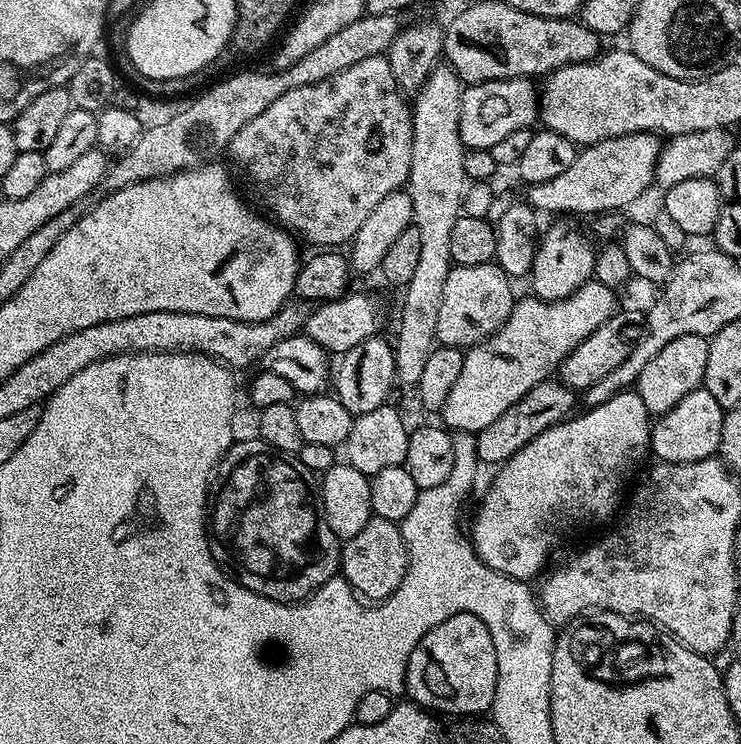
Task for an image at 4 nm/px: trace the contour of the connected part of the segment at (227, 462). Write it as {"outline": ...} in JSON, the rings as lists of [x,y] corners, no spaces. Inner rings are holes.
{"outline":[[[253,438],[253,440],[240,440],[228,447],[228,452],[221,458],[214,472],[214,495],[210,500],[210,536],[215,543],[212,544],[212,556],[218,561],[221,568],[227,570],[232,579],[238,581],[246,590],[254,594],[262,594],[271,600],[278,600],[281,604],[299,602],[306,596],[319,590],[332,576],[340,570],[340,549],[342,541],[339,536],[330,530],[330,526],[324,517],[324,509],[320,506],[320,490],[318,487],[317,473],[311,472],[306,466],[302,466],[299,455],[269,448],[265,440]]]}

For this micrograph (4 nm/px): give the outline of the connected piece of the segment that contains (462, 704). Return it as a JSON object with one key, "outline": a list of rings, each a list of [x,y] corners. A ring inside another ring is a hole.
{"outline":[[[453,611],[410,654],[406,692],[411,703],[448,718],[476,718],[492,711],[498,658],[486,622],[472,612]]]}

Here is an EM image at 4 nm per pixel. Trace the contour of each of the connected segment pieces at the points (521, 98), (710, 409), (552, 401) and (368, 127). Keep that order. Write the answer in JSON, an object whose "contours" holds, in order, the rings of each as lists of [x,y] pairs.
{"contours":[[[[519,76],[509,80],[491,80],[470,84],[463,89],[460,98],[460,137],[465,149],[491,150],[502,138],[514,134],[514,130],[532,128],[537,123],[540,110],[538,88],[531,79]]],[[[703,386],[690,390],[682,402],[668,412],[655,417],[650,428],[650,452],[657,461],[665,464],[698,462],[713,459],[719,453],[722,442],[722,422],[725,409]]],[[[549,378],[538,382],[538,386],[534,386],[519,400],[514,406],[510,406],[510,410],[506,410],[506,414],[501,414],[494,422],[490,422],[490,426],[486,426],[486,430],[475,433],[476,440],[476,456],[484,464],[492,464],[491,466],[499,466],[507,462],[511,456],[518,454],[518,450],[522,450],[522,446],[526,446],[526,442],[530,442],[538,434],[542,434],[542,430],[546,430],[550,426],[560,423],[562,420],[568,419],[573,415],[578,396],[571,388],[567,388],[559,379]]],[[[384,56],[362,58],[362,62],[350,66],[350,70],[342,70],[342,74],[334,74],[322,82],[314,82],[310,86],[298,86],[297,89],[287,90],[281,97],[274,99],[262,114],[250,118],[248,122],[234,136],[230,145],[232,160],[236,163],[235,171],[245,176],[252,183],[252,192],[265,204],[267,215],[281,228],[287,228],[301,241],[308,244],[320,244],[325,249],[332,250],[336,244],[347,245],[352,237],[358,234],[362,222],[370,215],[370,210],[386,198],[386,194],[399,192],[407,185],[410,174],[410,154],[412,153],[412,109],[405,93],[400,91],[394,82],[394,74],[390,74],[390,62]]]]}

